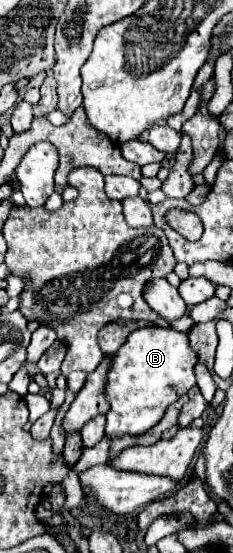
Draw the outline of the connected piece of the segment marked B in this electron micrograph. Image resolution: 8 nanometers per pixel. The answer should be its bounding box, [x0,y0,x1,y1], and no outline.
[107,328,197,438]

